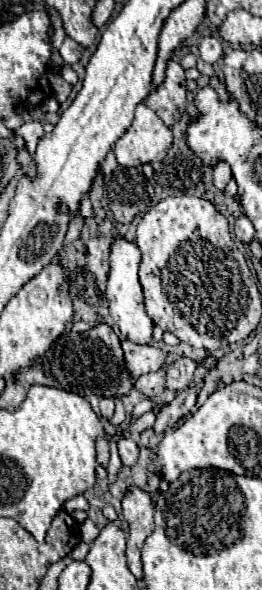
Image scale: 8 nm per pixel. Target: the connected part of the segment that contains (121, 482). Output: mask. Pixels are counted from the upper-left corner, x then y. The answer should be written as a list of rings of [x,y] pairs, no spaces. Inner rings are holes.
[[[142,447],[136,467],[132,467],[132,469],[122,467],[122,471],[116,477],[116,483],[110,487],[110,493],[116,499],[122,499],[130,487],[138,487],[152,495],[158,491],[160,479],[162,479],[162,475],[160,475],[160,463],[158,463],[156,453]]]

